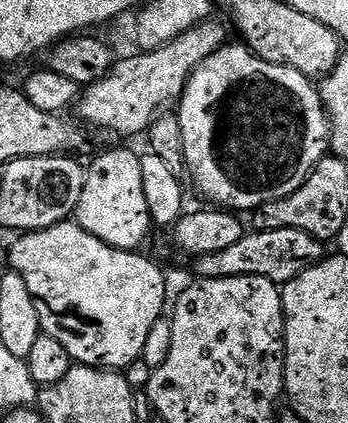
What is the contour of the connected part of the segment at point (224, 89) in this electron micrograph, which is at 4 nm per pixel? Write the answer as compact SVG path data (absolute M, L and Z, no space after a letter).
M238 45L238 47L223 46L211 57L207 57L207 61L203 61L197 66L193 74L189 76L185 92L180 97L180 107L181 111L178 110L176 116L183 129L183 151L188 178L193 178L193 183L197 186L197 191L203 198L210 199L213 202L210 204L221 209L232 209L234 212L242 213L241 211L249 211L252 207L254 209L266 207L268 203L276 199L291 197L291 193L295 193L295 189L304 185L309 174L319 165L319 161L325 158L331 147L329 115L325 111L320 90L315 86L314 80L290 67L263 61L244 45Z

